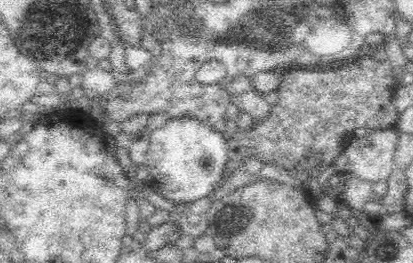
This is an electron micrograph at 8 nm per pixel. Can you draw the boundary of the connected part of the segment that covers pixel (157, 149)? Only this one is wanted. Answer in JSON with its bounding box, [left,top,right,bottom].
[148,118,229,204]

